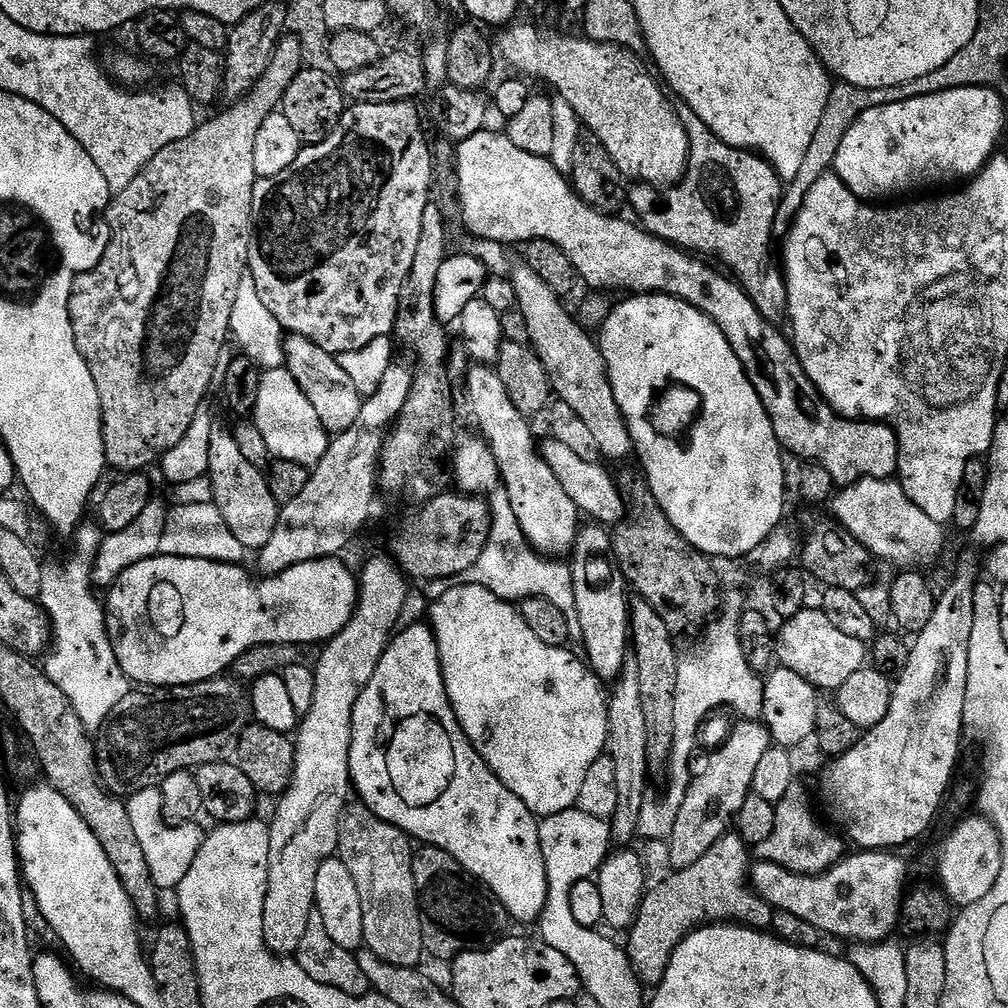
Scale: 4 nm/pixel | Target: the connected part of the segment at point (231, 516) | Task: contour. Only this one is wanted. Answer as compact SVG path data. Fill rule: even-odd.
M216 426L210 434L210 462L207 477L212 482L212 498L219 508L230 534L242 542L245 550L259 550L270 542L280 517L281 505L270 494L267 475L250 464L236 441L231 427Z

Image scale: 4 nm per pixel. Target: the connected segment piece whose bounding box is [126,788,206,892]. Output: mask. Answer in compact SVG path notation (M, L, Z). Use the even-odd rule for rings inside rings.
M159 788L139 791L138 794L127 799L127 813L133 823L134 834L145 851L146 862L149 863L150 876L159 891L175 891L180 887L182 879L186 876L194 858L198 856L204 841L205 829L198 827L197 823L171 825L164 821L161 814L162 794Z

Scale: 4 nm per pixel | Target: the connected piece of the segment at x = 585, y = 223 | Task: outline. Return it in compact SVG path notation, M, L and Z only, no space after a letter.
M480 131L470 138L459 141L455 148L456 196L460 199L460 220L470 235L477 236L480 240L489 240L492 244L520 246L530 240L554 242L554 246L558 246L558 250L562 250L562 254L570 258L577 277L592 287L589 289L625 288L625 293L628 294L659 294L685 300L690 306L702 310L702 314L709 316L720 327L722 334L726 334L726 342L730 342L734 354L738 354L738 362L742 362L785 453L802 460L815 460L840 486L847 486L866 478L886 480L897 475L900 467L900 448L896 431L886 422L848 420L845 416L837 414L820 397L819 390L812 385L810 378L806 378L789 337L785 333L783 336L777 325L762 318L754 302L750 302L750 298L735 279L729 278L723 271L715 272L708 265L711 263L697 258L693 253L651 236L639 223L631 219L619 220L621 218L619 215L592 208L585 200L580 199L569 179L557 171L549 157L526 154L526 150L518 150L518 146L514 146L514 142L510 142L510 138L503 131Z

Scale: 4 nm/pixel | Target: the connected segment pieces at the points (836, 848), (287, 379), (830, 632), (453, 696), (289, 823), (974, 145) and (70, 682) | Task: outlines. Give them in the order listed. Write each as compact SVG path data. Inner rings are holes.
M795 780L775 805L775 828L766 841L755 847L757 859L774 862L792 873L808 876L820 875L843 860L845 841L835 831L830 832L818 822L812 810L810 794L801 781Z
M287 367L270 369L261 375L254 423L276 460L294 462L311 469L328 449L330 433L322 426L322 418L318 418L310 398L302 394L302 386L298 386Z
M806 606L798 614L794 614L794 618L783 621L779 627L774 640L775 659L783 667L801 675L817 690L840 688L842 682L850 678L850 674L858 674L858 670L869 663L870 652L865 641L842 634L842 630L835 628L834 622L830 622L830 618L826 618L819 607Z
M457 583L455 586L449 586L446 594L431 601L430 627L438 642L440 665L444 675L446 694L450 698L450 706L454 710L466 738L474 746L474 750L478 750L478 754L484 759L486 766L490 766L492 773L500 779L502 786L506 786L506 790L518 794L518 798L522 798L524 805L537 818L562 814L566 810L575 808L578 790L582 790L582 781L586 779L586 770L590 770L590 766L594 766L598 757L605 755L608 746L608 701L605 689L604 692L600 689L603 688L602 681L597 678L596 673L579 655L576 657L571 652L571 647L546 646L546 642L541 642L535 636L534 630L530 630L530 626L526 626L519 611L509 601L498 598L490 590L477 584Z
M387 555L376 556L373 560L368 560L364 564L364 569L359 569L358 583L360 585L360 595L356 606L356 612L350 618L347 626L340 631L332 640L327 641L319 649L320 661L314 664L314 703L310 705L310 710L301 719L298 725L298 731L294 736L296 750L296 765L293 768L291 784L283 795L279 797L280 805L276 808L276 813L270 819L270 870L268 871L268 889L266 890L266 906L262 914L262 930L264 931L264 944L268 947L269 953L273 956L281 958L295 957L298 946L302 946L302 937L306 935L306 925L310 922L310 914L316 907L316 899L314 898L314 882L318 879L318 869L322 866L322 862L333 859L337 855L340 846L340 818L344 815L344 809L349 803L350 785L350 742L352 741L352 715L354 714L354 706L358 702L358 698L362 694L362 690L366 690L366 686L370 682L370 678L374 678L374 670L378 670L378 662L382 658L382 654L388 648L388 641L392 639L397 631L396 623L402 612L402 605L406 603L406 594L410 590L409 581L406 579L403 572L400 570L399 564Z
M951 88L866 110L838 146L834 175L865 202L884 202L887 196L951 180L967 181L999 149L1004 136L1003 103L999 91L991 88Z
M81 523L72 542L74 548L64 563L46 562L42 570L42 590L37 601L47 613L52 626L52 653L44 661L47 676L65 694L75 713L89 731L97 731L115 713L118 703L128 696L130 681L118 666L112 640L109 638L105 605L96 598L92 572L104 537L97 523Z

